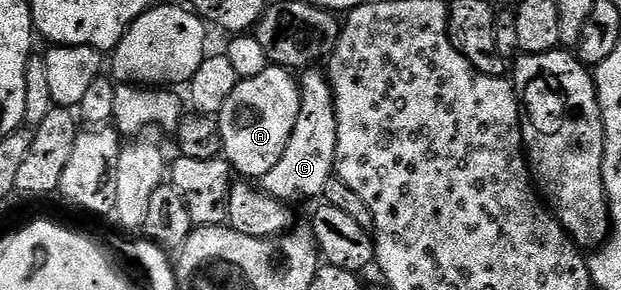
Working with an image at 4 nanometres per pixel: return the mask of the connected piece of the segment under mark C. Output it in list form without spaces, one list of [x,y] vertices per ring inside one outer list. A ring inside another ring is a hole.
[[[308,69],[299,76],[300,108],[298,121],[294,121],[294,133],[278,165],[274,165],[262,180],[263,190],[275,199],[293,201],[299,195],[323,196],[324,186],[334,177],[338,145],[336,102],[329,76],[321,71]]]

